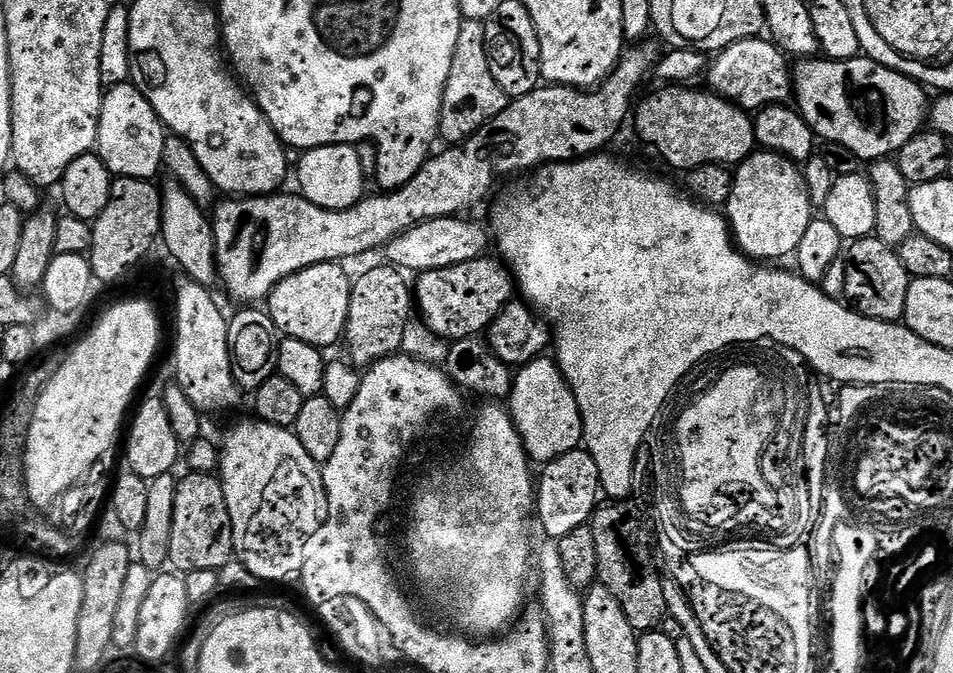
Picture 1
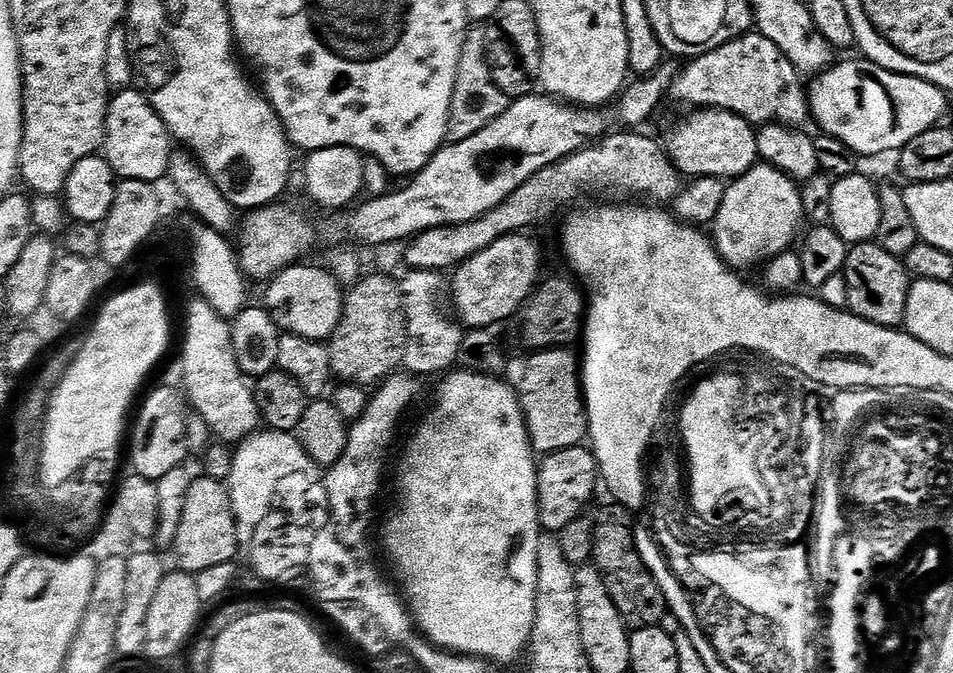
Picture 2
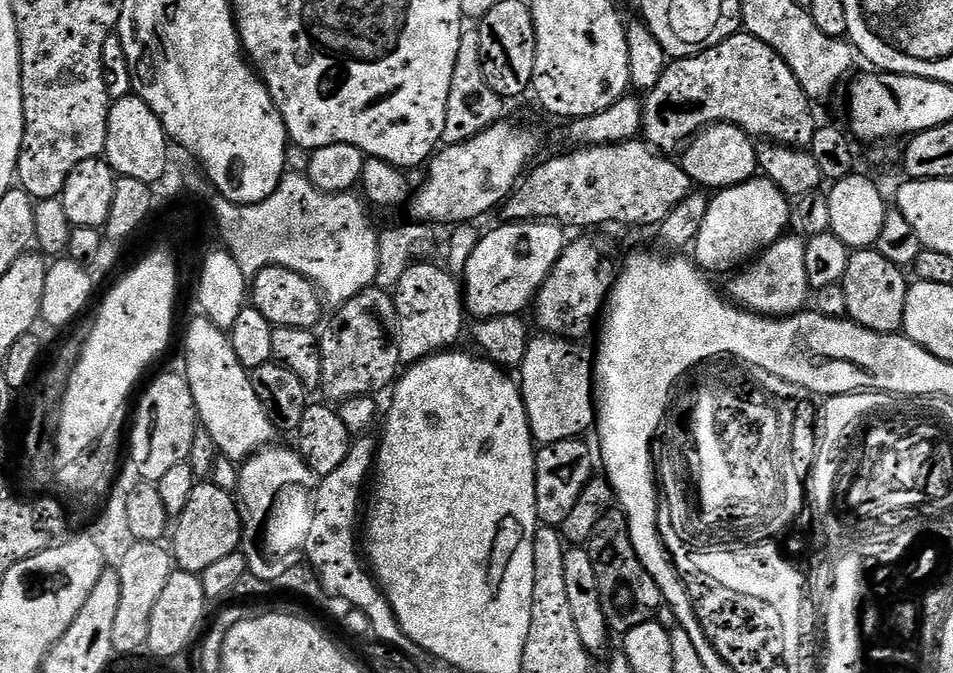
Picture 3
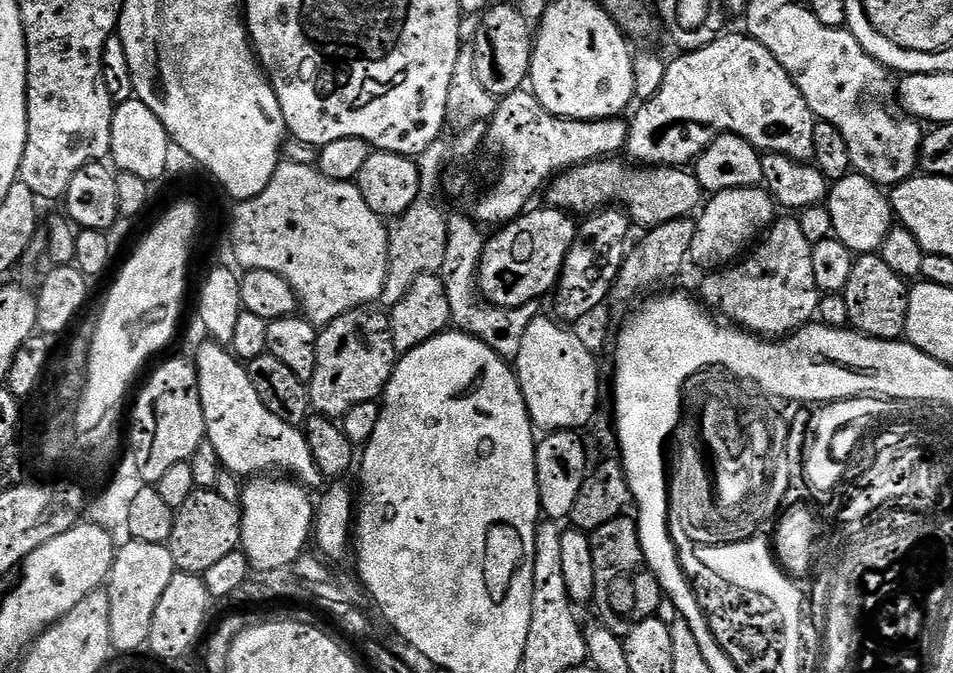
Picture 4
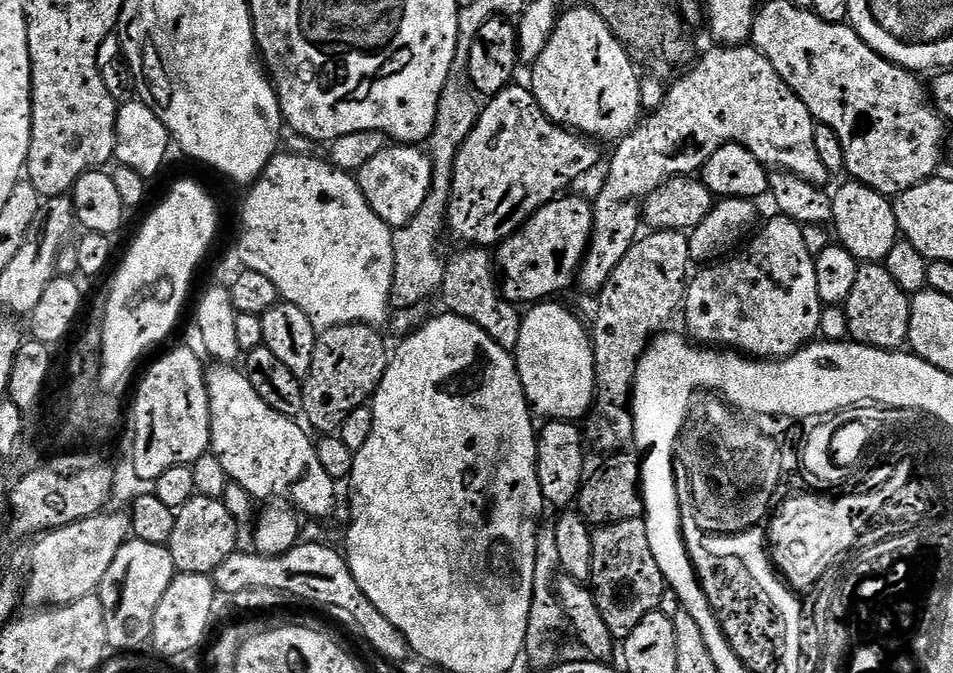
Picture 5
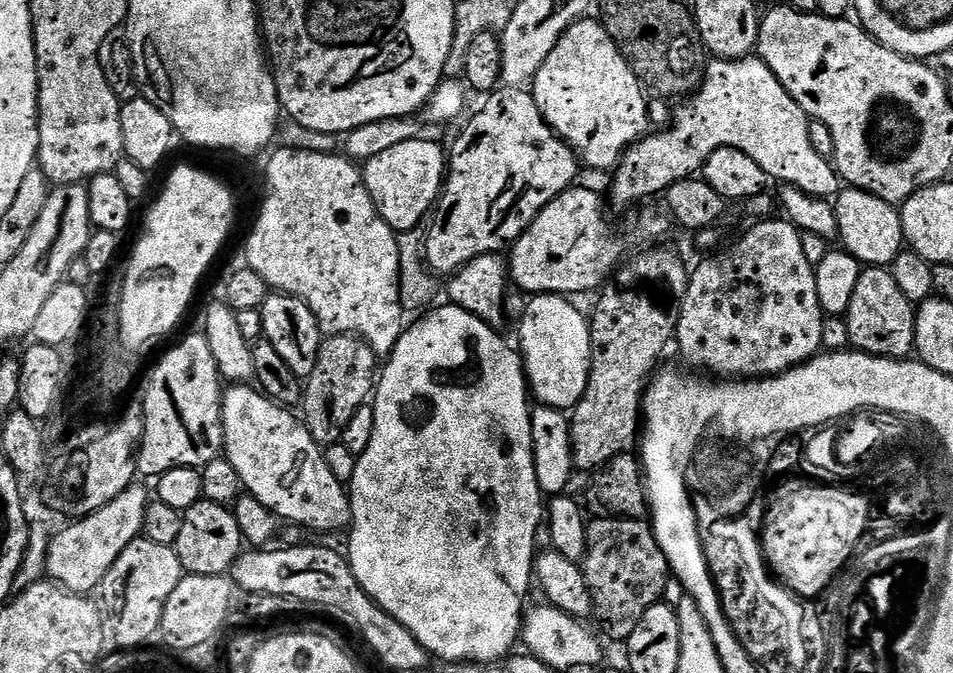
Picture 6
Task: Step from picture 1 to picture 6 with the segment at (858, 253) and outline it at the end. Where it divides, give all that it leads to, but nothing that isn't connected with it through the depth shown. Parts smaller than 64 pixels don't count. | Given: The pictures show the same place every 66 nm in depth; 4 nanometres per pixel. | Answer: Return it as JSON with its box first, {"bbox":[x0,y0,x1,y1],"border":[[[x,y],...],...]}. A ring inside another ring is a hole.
{"bbox":[846,266,916,360],"border":[[[868,266],[861,271],[854,298],[846,313],[850,330],[850,345],[857,352],[884,356],[888,360],[907,360],[916,346],[916,308],[902,294],[891,271],[884,266]]]}

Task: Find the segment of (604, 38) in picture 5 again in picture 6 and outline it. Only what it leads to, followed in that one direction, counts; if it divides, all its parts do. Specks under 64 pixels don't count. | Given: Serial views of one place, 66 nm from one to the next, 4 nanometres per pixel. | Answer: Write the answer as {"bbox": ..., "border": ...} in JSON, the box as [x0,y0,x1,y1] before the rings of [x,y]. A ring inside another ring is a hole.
{"bbox":[530,18,650,173],"border":[[[596,18],[576,20],[564,31],[562,38],[558,38],[558,46],[554,46],[554,50],[550,50],[550,55],[546,57],[546,62],[542,62],[538,74],[530,81],[530,91],[532,96],[538,102],[538,110],[542,114],[544,121],[555,130],[558,136],[562,137],[563,140],[572,147],[577,160],[580,161],[585,169],[597,168],[600,172],[606,171],[605,173],[615,169],[616,165],[619,164],[620,159],[623,158],[625,150],[627,150],[631,144],[636,143],[637,140],[641,139],[650,128],[648,122],[648,101],[646,99],[645,89],[642,87],[639,78],[630,70],[626,58],[618,50],[618,46],[610,38],[610,34],[604,29],[604,25]]]}

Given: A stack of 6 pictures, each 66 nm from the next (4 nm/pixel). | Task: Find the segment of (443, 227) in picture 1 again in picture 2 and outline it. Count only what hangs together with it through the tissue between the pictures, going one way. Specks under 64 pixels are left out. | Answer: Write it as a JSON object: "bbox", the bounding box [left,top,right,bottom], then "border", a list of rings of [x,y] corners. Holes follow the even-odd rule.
{"bbox":[403,130,682,273],"border":[[[640,130],[619,131],[605,135],[582,151],[570,154],[565,160],[538,170],[538,174],[522,182],[522,186],[518,186],[510,198],[474,222],[431,228],[413,236],[404,249],[403,263],[409,269],[418,271],[443,273],[444,268],[455,269],[474,254],[486,250],[486,246],[498,242],[498,238],[532,230],[528,228],[546,223],[551,216],[559,217],[587,192],[609,192],[612,198],[643,198],[660,206],[667,205],[680,192],[682,177],[664,151],[663,143],[659,139],[651,140],[643,136]]]}

